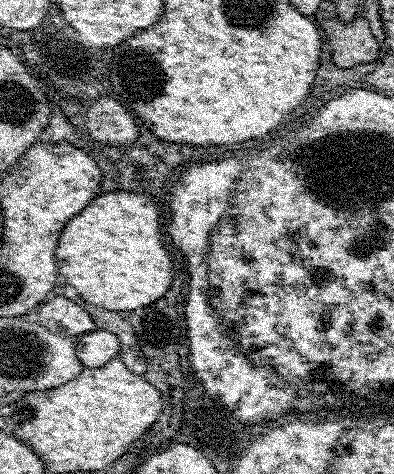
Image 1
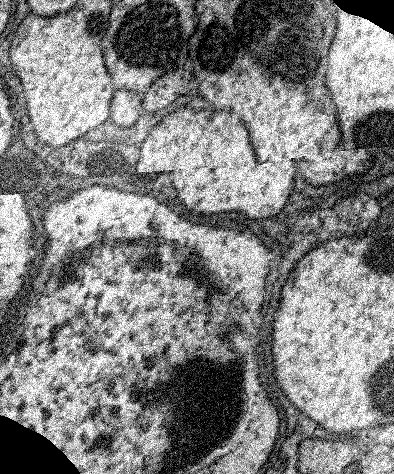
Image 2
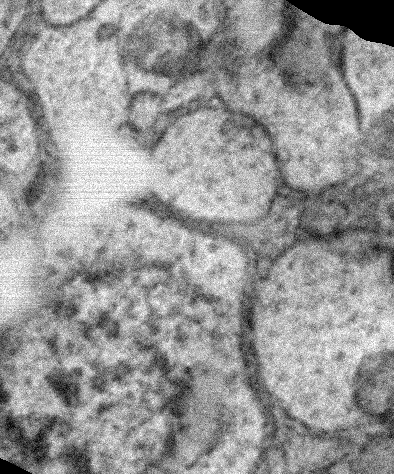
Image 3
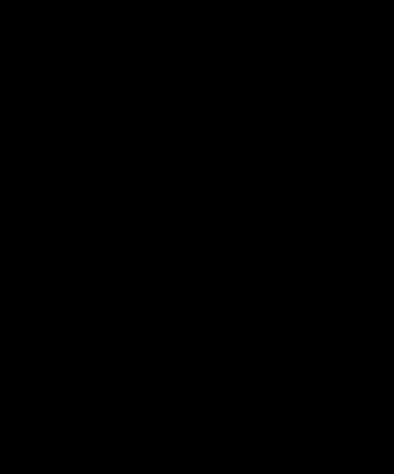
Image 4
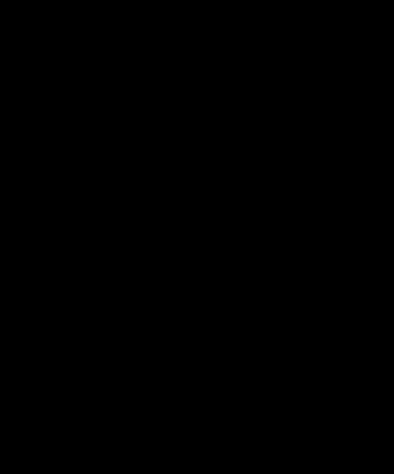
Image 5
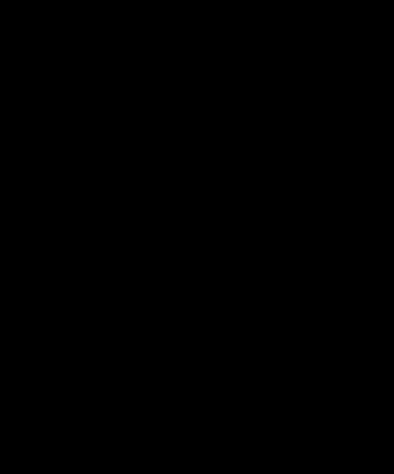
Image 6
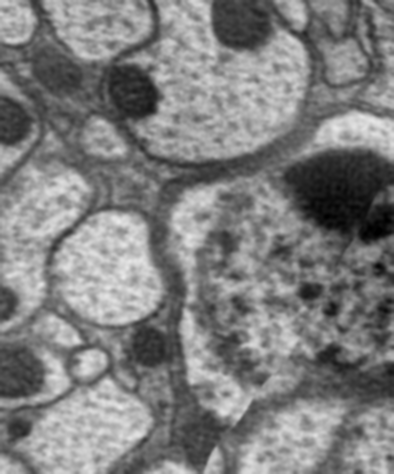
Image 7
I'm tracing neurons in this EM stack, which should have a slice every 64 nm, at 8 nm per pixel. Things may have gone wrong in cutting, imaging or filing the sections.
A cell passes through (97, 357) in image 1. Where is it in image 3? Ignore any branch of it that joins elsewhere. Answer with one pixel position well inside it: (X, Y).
(145, 108)

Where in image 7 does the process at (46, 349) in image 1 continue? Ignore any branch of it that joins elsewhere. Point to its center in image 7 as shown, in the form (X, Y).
(13, 372)

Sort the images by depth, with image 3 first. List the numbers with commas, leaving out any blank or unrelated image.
3, 2, 7, 1

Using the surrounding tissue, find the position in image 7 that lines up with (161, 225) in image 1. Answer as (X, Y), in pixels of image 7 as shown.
(152, 242)

